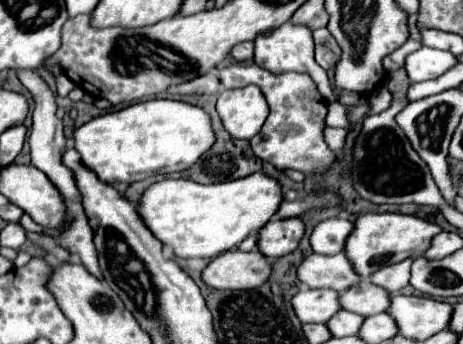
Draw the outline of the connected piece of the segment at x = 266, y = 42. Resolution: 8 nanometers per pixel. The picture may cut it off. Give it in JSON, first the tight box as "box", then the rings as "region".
{"box":[255,22,336,102],"region":[[[285,22],[281,26],[277,26],[275,30],[269,30],[269,32],[263,32],[261,36],[257,36],[257,40],[255,40],[255,64],[257,66],[269,68],[269,72],[273,72],[273,74],[281,74],[281,72],[289,70],[289,60],[293,60],[291,68],[295,72],[309,72],[311,74],[311,78],[315,80],[315,84],[326,102],[335,101],[336,96],[325,70],[313,60],[313,36],[311,36],[309,28],[305,28],[303,24]]]}

